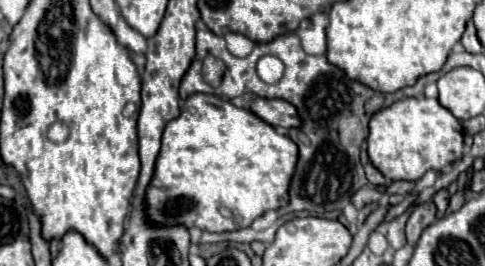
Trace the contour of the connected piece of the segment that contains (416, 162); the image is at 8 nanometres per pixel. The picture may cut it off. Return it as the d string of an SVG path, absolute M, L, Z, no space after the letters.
M402 98L372 114L368 124L370 162L388 180L418 180L428 170L446 170L462 158L464 134L458 118L434 98Z

